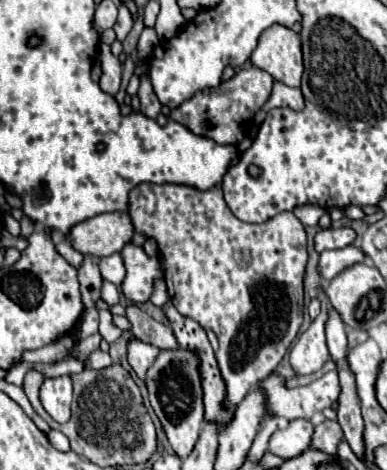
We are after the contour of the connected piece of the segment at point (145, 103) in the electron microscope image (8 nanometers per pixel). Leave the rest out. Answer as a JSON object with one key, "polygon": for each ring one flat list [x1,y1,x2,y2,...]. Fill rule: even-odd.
{"polygon":[[144,75,140,79,140,89,138,89,138,97,140,97,140,111,152,119,156,119,156,115,160,113,162,105,156,97,156,93,152,91,152,85,150,85,150,79,148,75]]}

